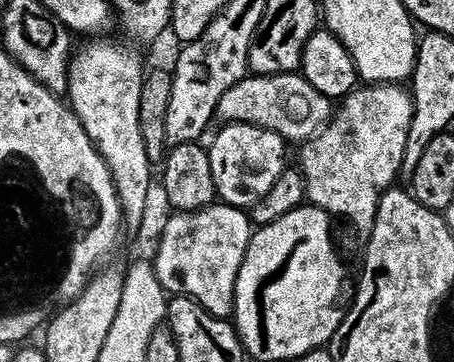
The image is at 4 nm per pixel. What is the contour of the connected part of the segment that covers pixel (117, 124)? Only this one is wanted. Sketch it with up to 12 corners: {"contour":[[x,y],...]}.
{"contour":[[102,39],[73,58],[69,104],[114,176],[127,226],[152,184],[142,61]]}

